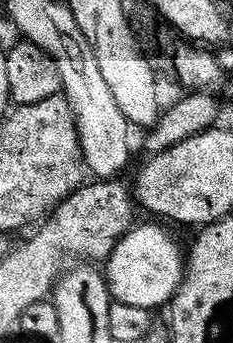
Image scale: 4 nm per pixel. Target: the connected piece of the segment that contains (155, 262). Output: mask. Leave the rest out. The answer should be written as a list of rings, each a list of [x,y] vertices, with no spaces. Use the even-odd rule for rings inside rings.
[[[141,222],[117,241],[104,265],[103,275],[113,300],[127,302],[127,306],[157,310],[160,304],[161,307],[168,305],[181,282],[183,252],[177,249],[176,242],[159,225]]]

